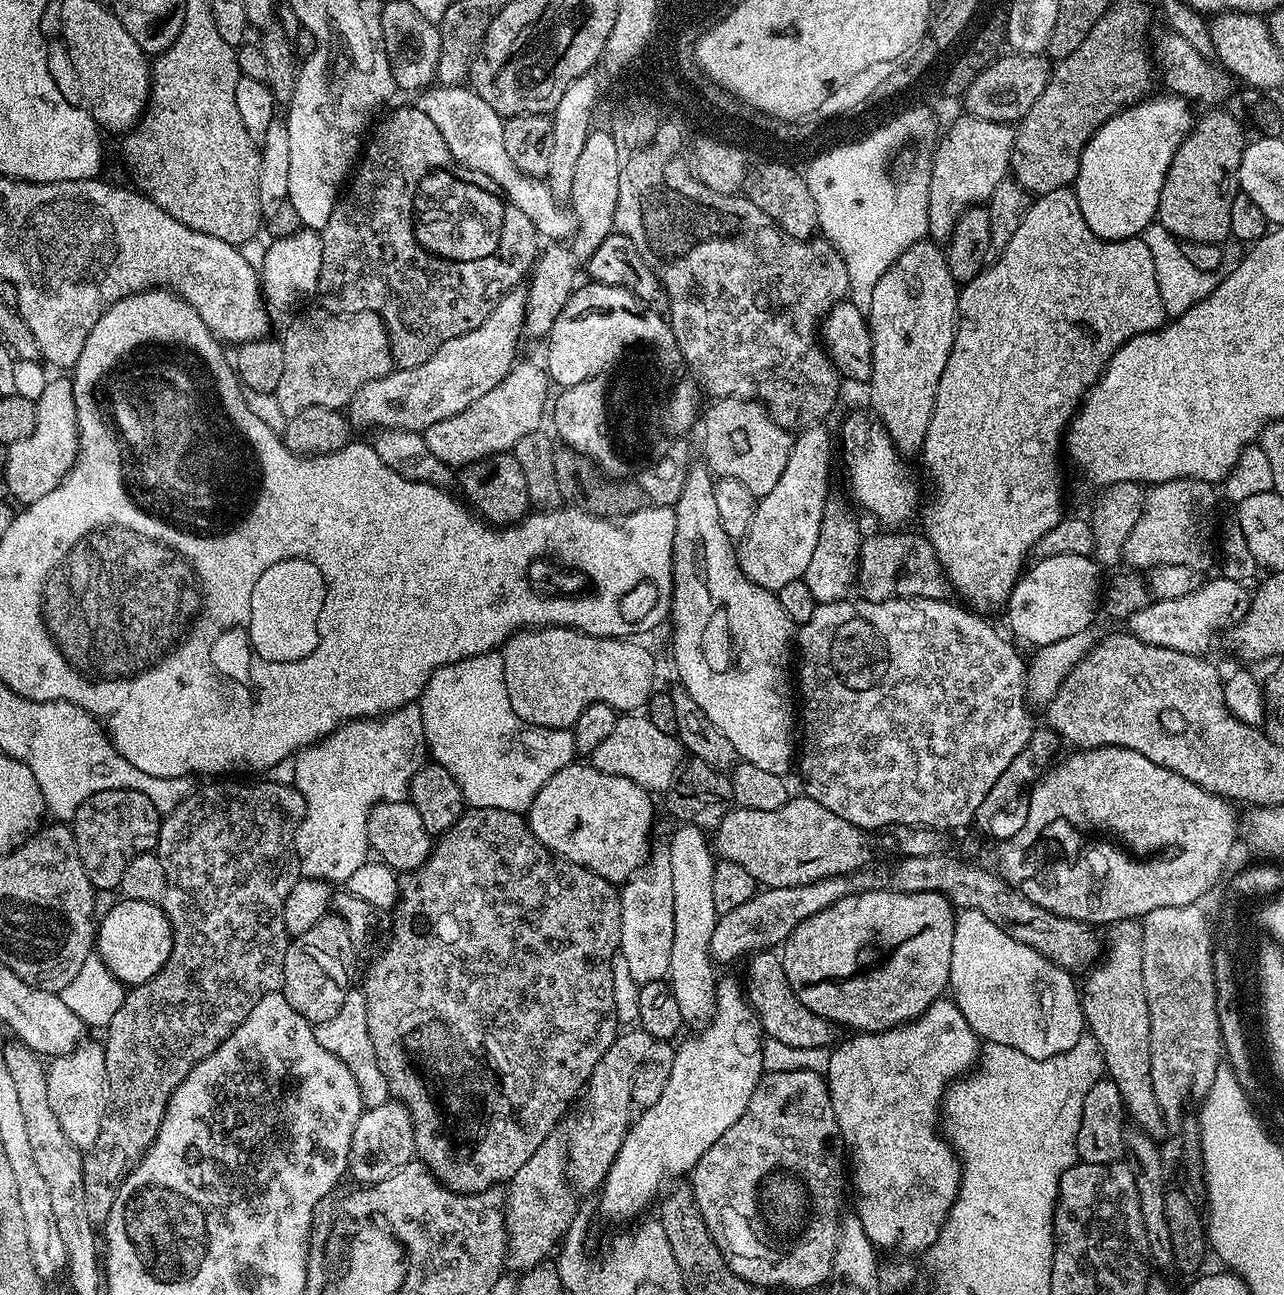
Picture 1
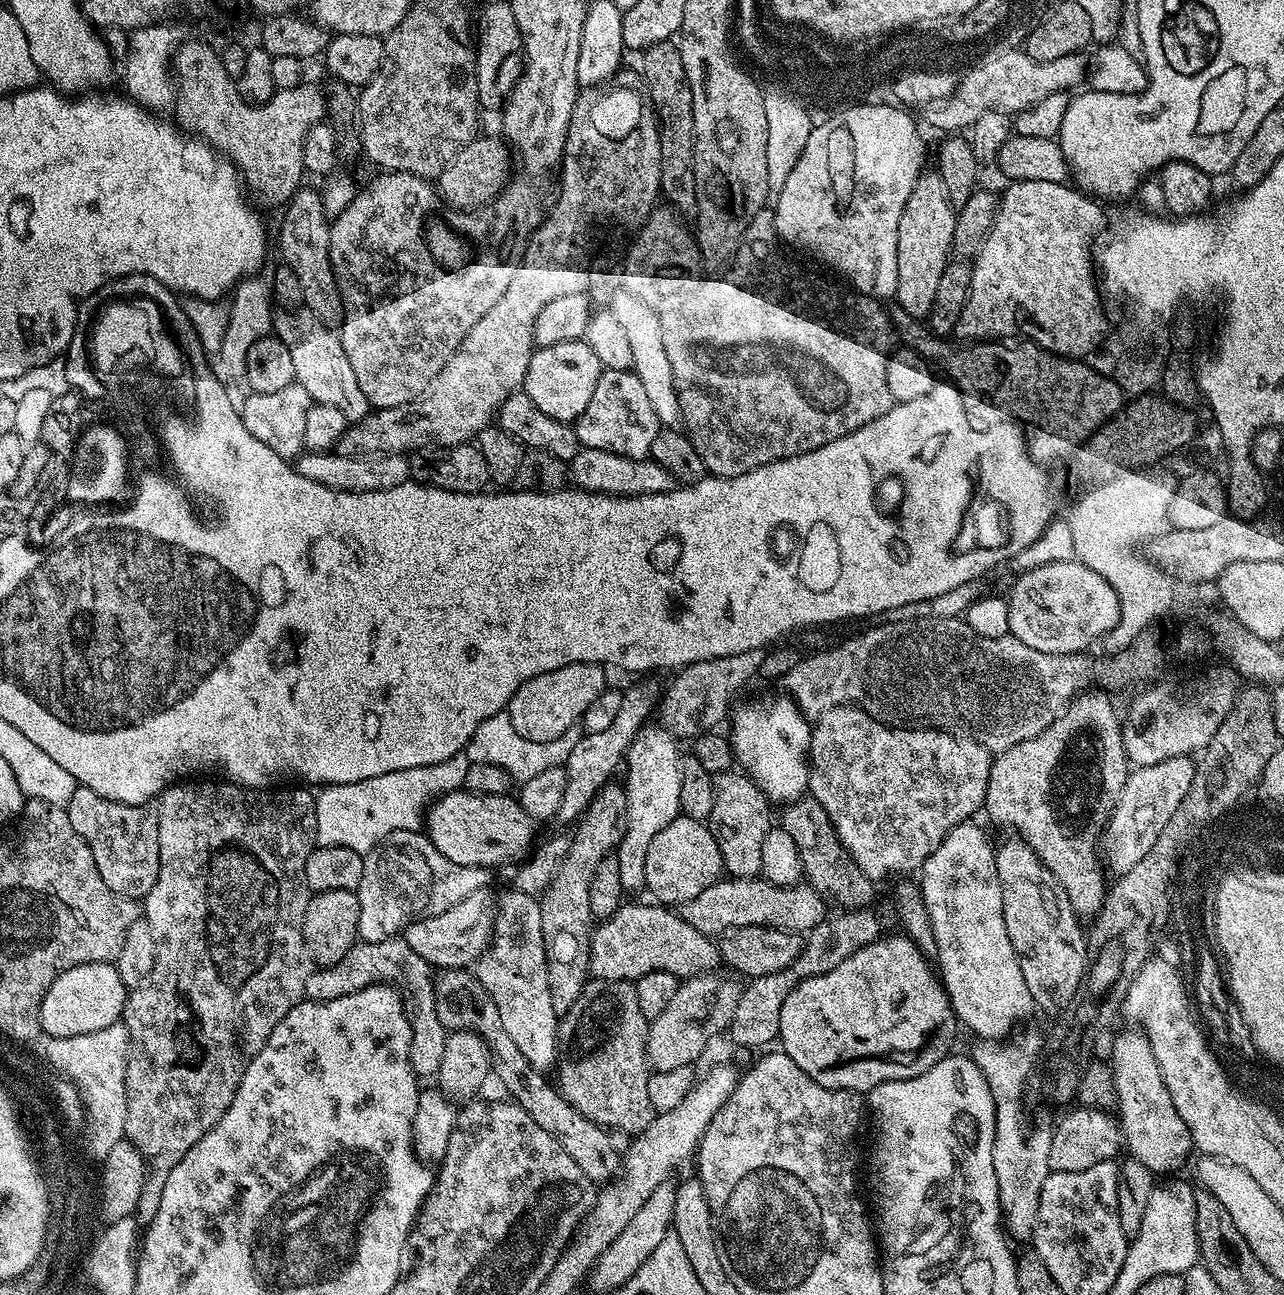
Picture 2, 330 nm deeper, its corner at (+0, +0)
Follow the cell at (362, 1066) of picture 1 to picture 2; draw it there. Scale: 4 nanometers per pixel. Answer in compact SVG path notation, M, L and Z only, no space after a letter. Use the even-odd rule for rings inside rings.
M389 938L382 942L357 942L353 944L338 962L313 967L306 978L305 997L309 1000L326 1002L334 998L342 998L346 994L354 994L363 988L375 984L394 985L404 1002L404 1013L412 1030L410 1046L410 1066L417 1077L435 1077L442 1066L442 1058L446 1054L446 1038L448 1032L437 1016L437 985L432 985L434 968L427 964L403 938Z

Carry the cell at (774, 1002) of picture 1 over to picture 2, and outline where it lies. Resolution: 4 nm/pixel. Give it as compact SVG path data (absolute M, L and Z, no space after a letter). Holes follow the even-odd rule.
M625 902L608 920L599 921L593 931L590 942L590 962L588 971L593 977L602 980L627 980L635 982L642 974L650 974L654 970L666 970L670 974L687 978L699 976L702 972L711 972L721 967L719 947L709 937L703 936L694 926L683 920L671 907L659 903L631 904Z

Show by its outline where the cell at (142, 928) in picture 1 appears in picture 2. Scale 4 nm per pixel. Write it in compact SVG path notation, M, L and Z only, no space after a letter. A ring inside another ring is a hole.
M115 963L83 964L66 970L46 990L46 998L42 998L40 1011L40 1031L45 1037L70 1038L74 1034L90 1034L94 1030L102 1030L106 1026L117 1023L124 1015L126 989L118 974Z

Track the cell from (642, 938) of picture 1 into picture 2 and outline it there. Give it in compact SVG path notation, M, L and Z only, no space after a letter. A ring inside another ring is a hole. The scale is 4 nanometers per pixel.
M644 726L632 745L628 747L626 769L628 768L628 784L624 788L626 794L626 818L624 819L624 836L616 847L614 855L618 858L618 875L622 877L625 890L645 887L646 850L650 850L650 842L676 816L681 815L680 795L682 794L682 774L680 766L682 755L676 749L677 737L663 726Z

